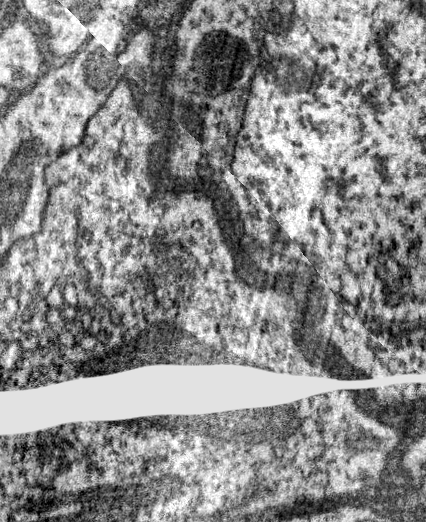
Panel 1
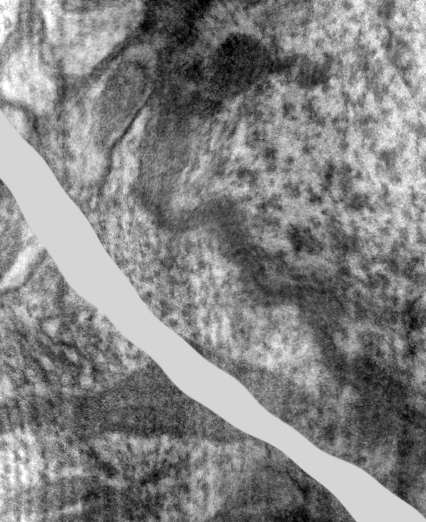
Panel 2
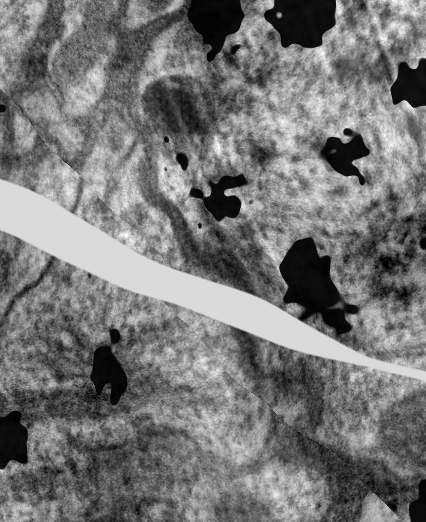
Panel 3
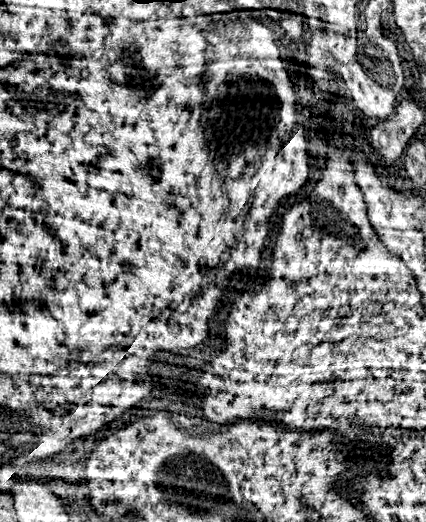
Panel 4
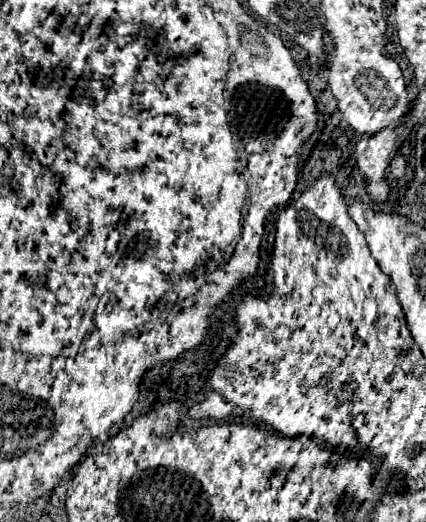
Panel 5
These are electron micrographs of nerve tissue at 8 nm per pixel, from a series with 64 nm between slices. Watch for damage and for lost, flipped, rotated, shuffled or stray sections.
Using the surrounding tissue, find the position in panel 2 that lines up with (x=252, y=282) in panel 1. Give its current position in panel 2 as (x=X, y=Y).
(x=275, y=288)

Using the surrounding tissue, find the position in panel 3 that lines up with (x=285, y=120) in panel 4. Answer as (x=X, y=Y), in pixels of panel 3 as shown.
(x=140, y=112)

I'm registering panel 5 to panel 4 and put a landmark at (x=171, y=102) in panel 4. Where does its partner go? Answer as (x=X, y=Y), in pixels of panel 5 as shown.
(x=193, y=84)

